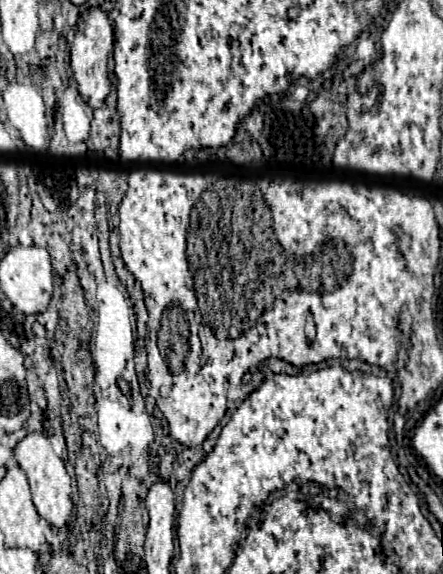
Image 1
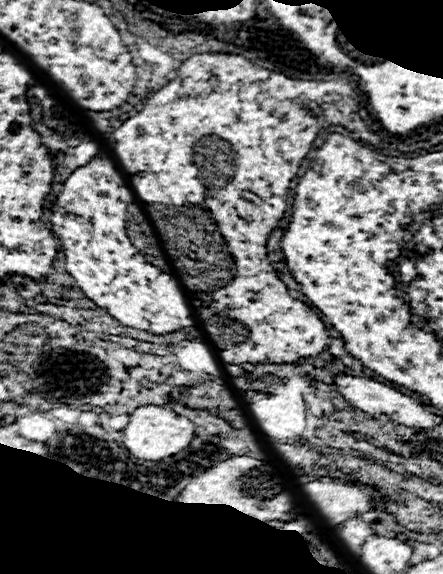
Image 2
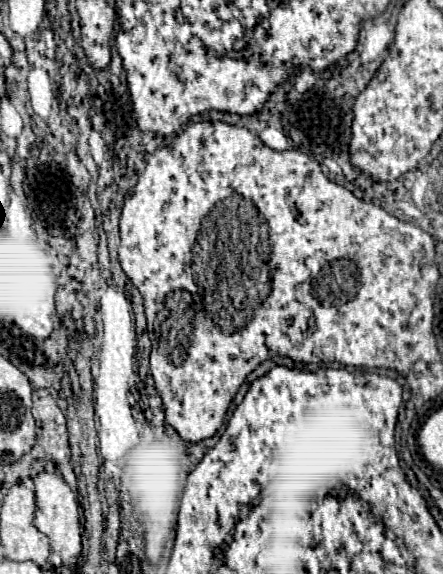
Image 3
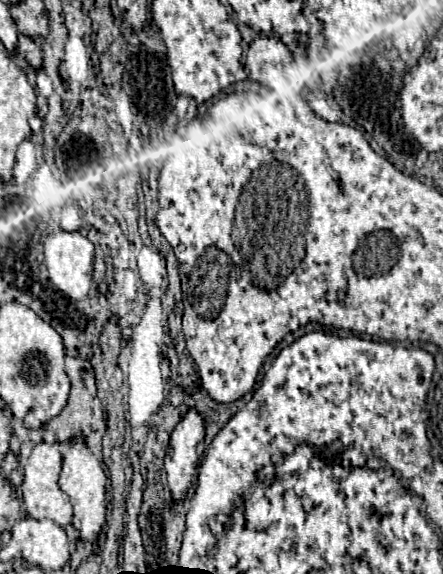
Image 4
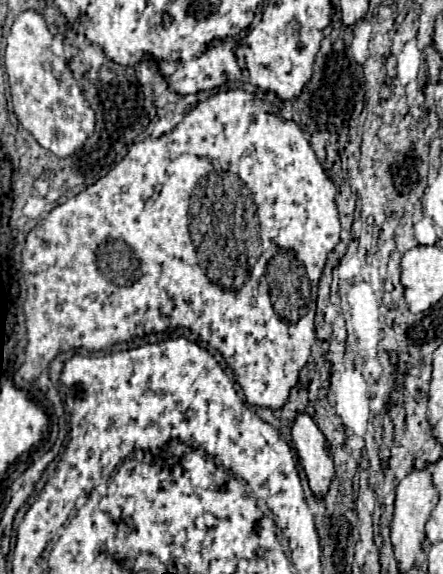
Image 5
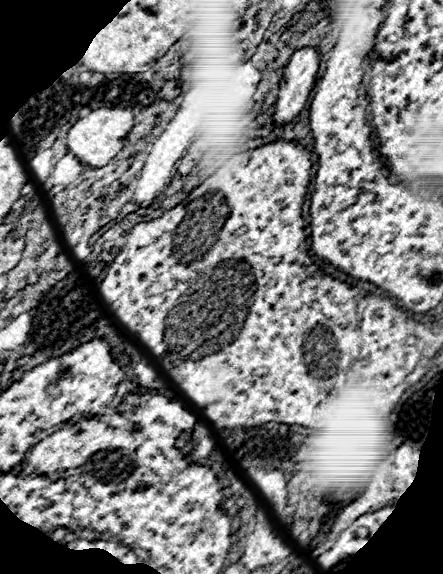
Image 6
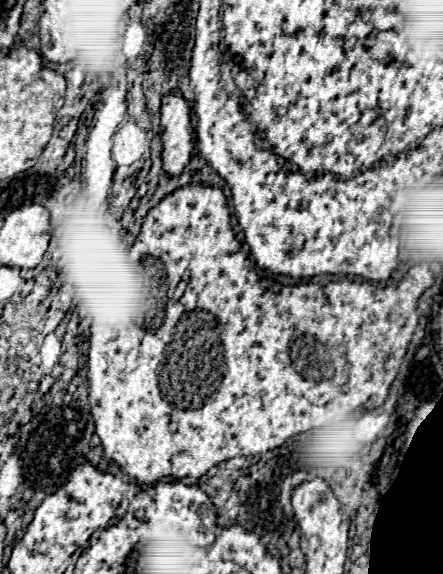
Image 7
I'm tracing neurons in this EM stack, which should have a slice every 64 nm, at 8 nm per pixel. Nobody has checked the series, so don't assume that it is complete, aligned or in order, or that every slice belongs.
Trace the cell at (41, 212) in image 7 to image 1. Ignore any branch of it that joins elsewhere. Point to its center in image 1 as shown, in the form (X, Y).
(27, 276)

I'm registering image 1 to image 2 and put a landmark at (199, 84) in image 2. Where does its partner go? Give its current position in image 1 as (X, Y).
(405, 219)

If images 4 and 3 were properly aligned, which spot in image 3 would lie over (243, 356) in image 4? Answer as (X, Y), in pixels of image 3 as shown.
(214, 389)

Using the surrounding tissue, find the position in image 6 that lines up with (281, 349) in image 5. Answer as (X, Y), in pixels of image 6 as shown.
(255, 173)

